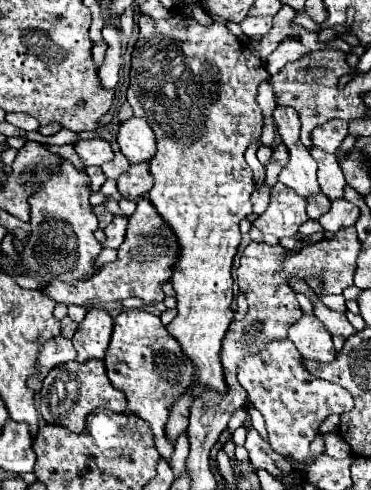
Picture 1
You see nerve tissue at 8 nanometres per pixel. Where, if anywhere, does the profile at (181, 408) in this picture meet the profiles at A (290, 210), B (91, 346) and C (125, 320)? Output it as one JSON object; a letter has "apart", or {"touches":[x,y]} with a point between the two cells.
{"A":"apart","B":"apart","C":{"touches":[167,419]}}

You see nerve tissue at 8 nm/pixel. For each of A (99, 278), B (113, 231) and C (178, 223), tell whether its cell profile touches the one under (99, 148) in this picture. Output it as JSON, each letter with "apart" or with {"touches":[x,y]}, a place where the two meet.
{"A":"apart","B":"apart","C":"apart"}

